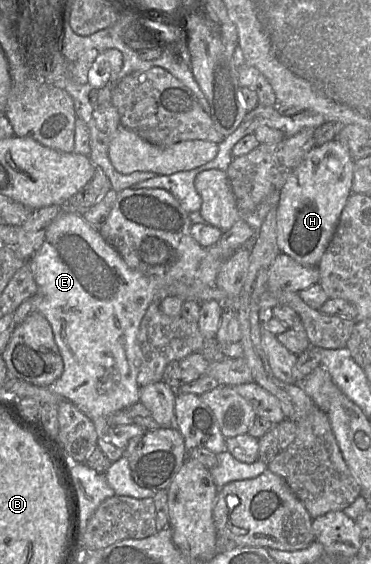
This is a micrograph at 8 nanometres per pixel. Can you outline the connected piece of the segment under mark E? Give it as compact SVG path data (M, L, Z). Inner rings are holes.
M64 210L48 225L43 244L28 263L37 284L36 295L40 297L36 311L50 323L64 365L60 378L47 386L47 389L72 402L90 418L98 438L103 437L109 428L108 415L140 402L140 387L137 383L140 368L137 336L141 320L150 304L167 296L179 296L183 300L199 302L220 302L221 296L226 294L215 285L168 284L131 269L99 231L83 219L82 213L72 210Z

